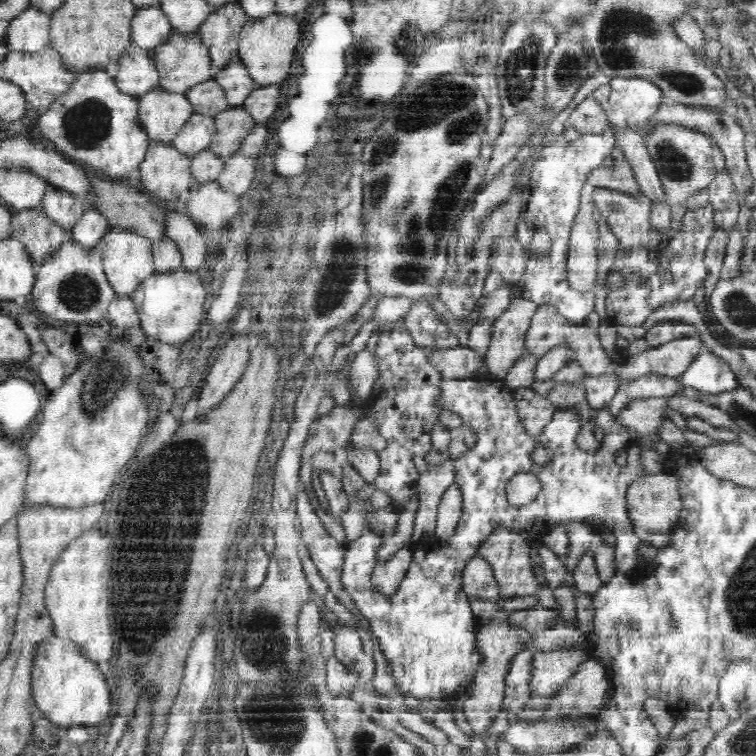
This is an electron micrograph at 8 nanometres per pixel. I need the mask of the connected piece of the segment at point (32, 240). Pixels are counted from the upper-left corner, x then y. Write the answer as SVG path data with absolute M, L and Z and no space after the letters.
M40 208L15 211L11 218L12 237L20 241L36 266L50 258L69 239L69 229L59 225Z

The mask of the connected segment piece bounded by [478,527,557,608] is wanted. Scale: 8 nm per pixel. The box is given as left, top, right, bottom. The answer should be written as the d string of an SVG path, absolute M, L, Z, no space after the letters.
M498 527L479 548L478 554L491 564L495 579L500 585L502 601L509 600L510 597L537 596L540 604L544 607L557 608L552 589L548 584L540 586L534 576L529 555L533 556L533 562L536 562L535 566L542 567L542 560L537 556L536 550L531 549L526 539L527 534L523 535L504 527Z

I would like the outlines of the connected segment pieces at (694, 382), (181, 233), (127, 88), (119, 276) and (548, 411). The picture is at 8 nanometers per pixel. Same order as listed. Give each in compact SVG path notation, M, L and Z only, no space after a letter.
M704 350L690 363L686 372L678 377L677 384L679 394L696 392L710 395L731 391L740 386L729 364L708 350Z
M171 211L166 215L166 238L172 239L180 249L182 269L196 272L206 260L207 242L202 236L202 228L184 213Z
M130 45L120 55L116 86L120 92L137 98L159 88L157 71L152 51Z
M110 228L101 238L98 249L101 253L103 269L116 295L130 296L144 279L155 273L152 243L150 239L140 237L128 229Z
M530 387L513 390L518 405L518 418L530 436L540 436L555 414L550 399L534 392Z

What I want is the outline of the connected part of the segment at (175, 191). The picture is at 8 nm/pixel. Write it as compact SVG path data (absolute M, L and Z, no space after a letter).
M149 142L146 157L139 166L139 174L147 194L152 194L161 202L178 197L182 190L192 188L192 185L195 184L190 172L190 157L181 155L169 143Z

